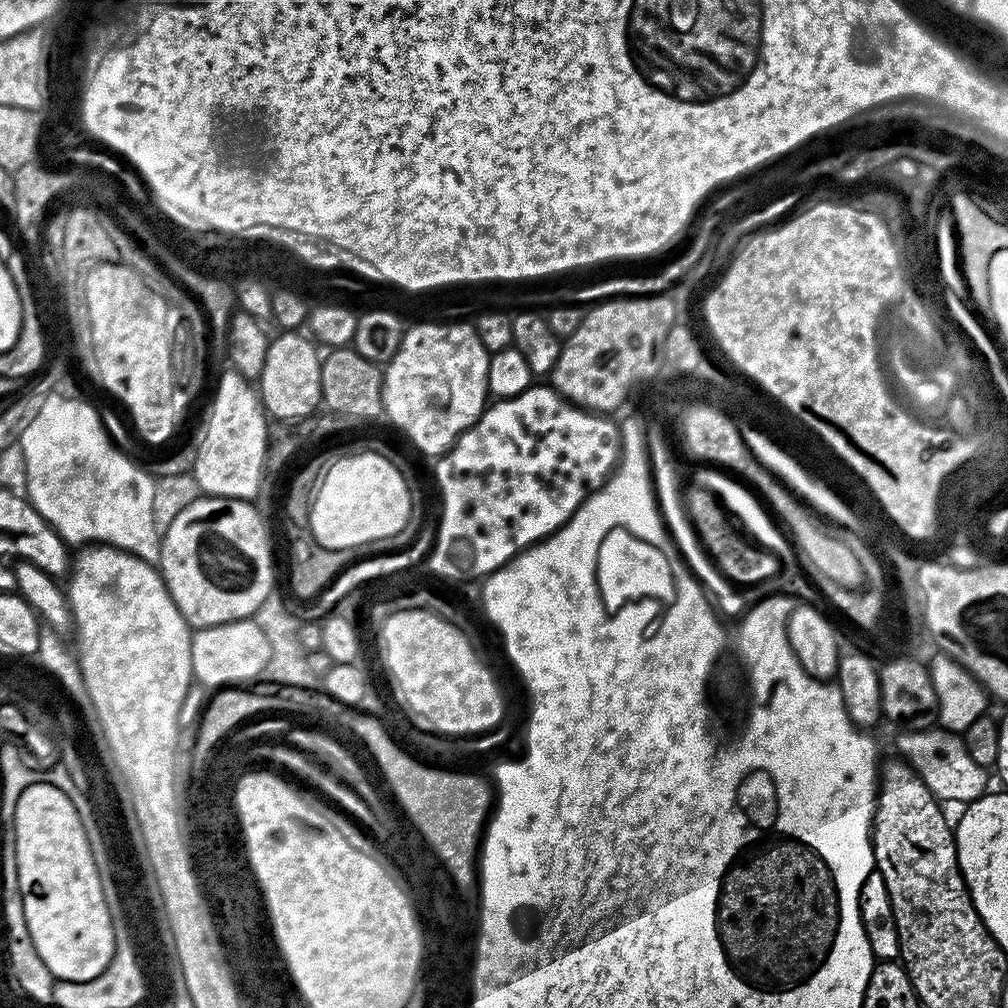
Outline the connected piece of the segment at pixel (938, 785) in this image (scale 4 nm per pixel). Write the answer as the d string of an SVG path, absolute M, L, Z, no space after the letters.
M935 727L916 728L913 732L902 733L896 740L896 748L901 752L897 753L941 802L947 800L971 802L985 795L989 787L987 786L989 773L982 766L978 766L974 758L970 758L967 743L959 735L950 735L947 728Z

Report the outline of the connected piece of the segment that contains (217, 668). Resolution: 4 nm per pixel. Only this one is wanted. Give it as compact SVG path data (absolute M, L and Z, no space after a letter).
M251 619L197 629L192 635L192 673L205 687L218 686L222 680L232 678L236 684L241 683L240 680L250 680L267 669L271 658L272 646L268 636Z

